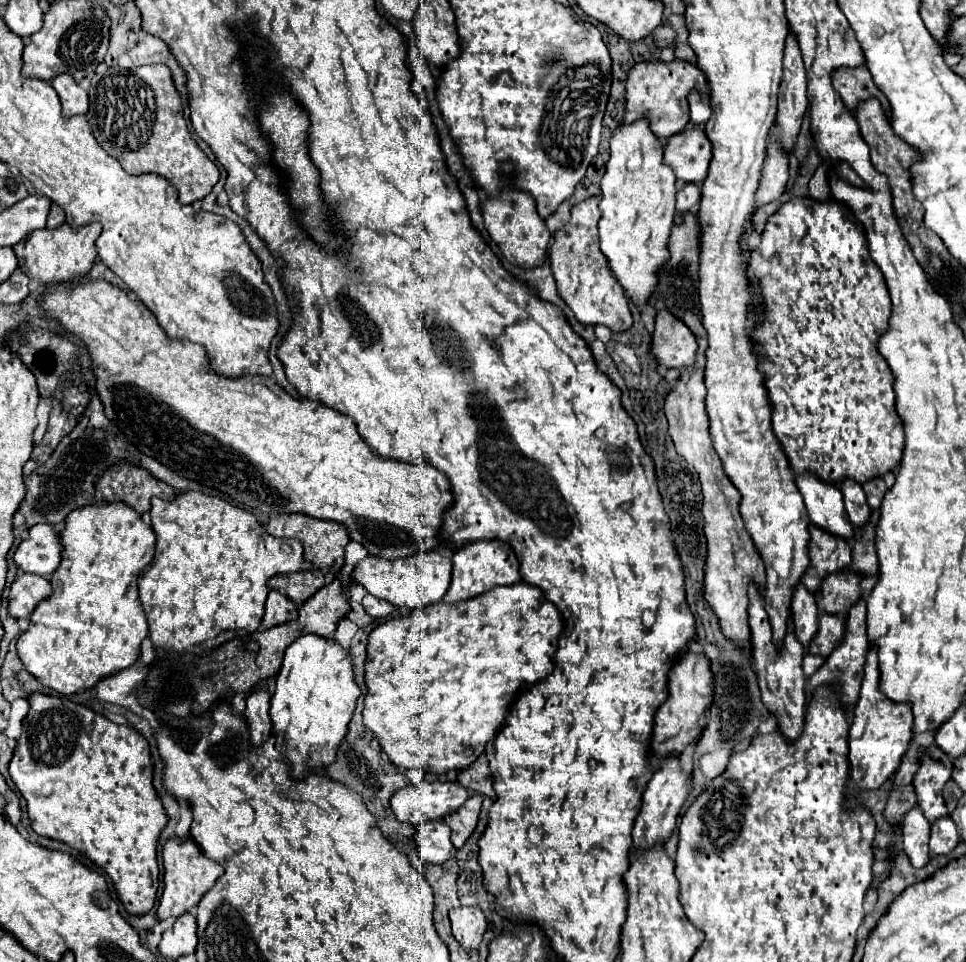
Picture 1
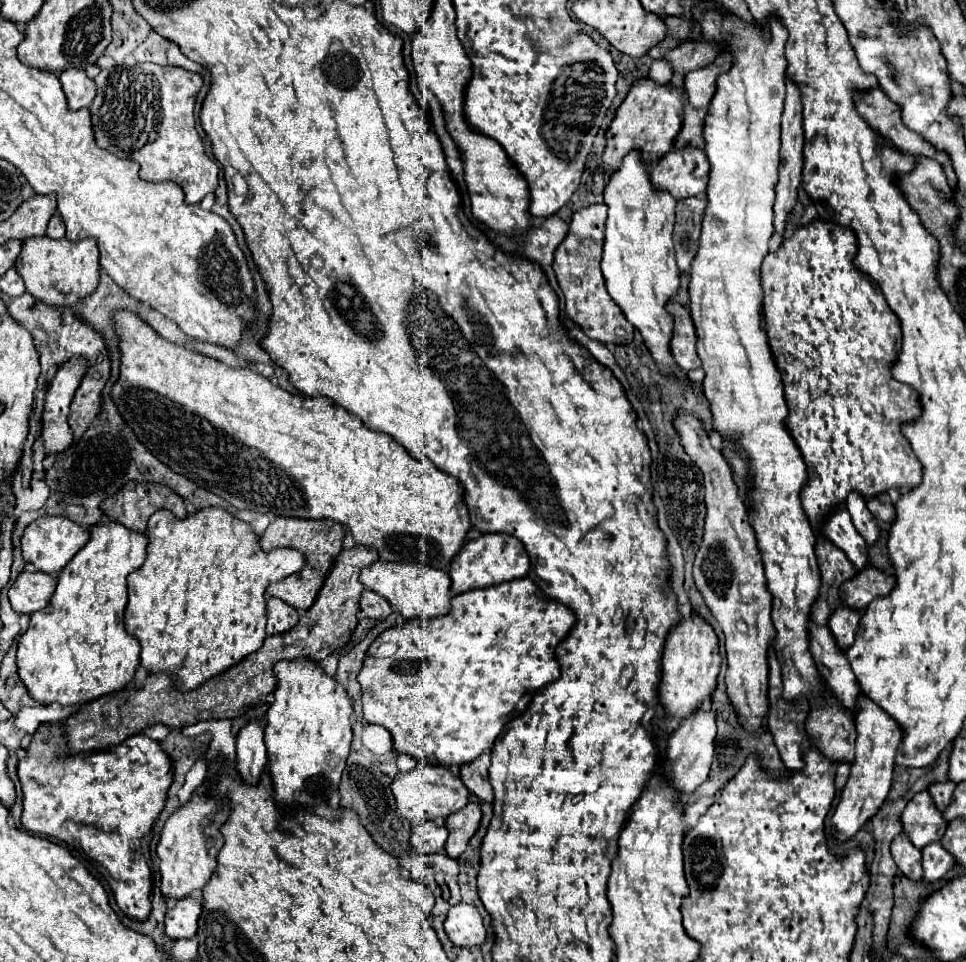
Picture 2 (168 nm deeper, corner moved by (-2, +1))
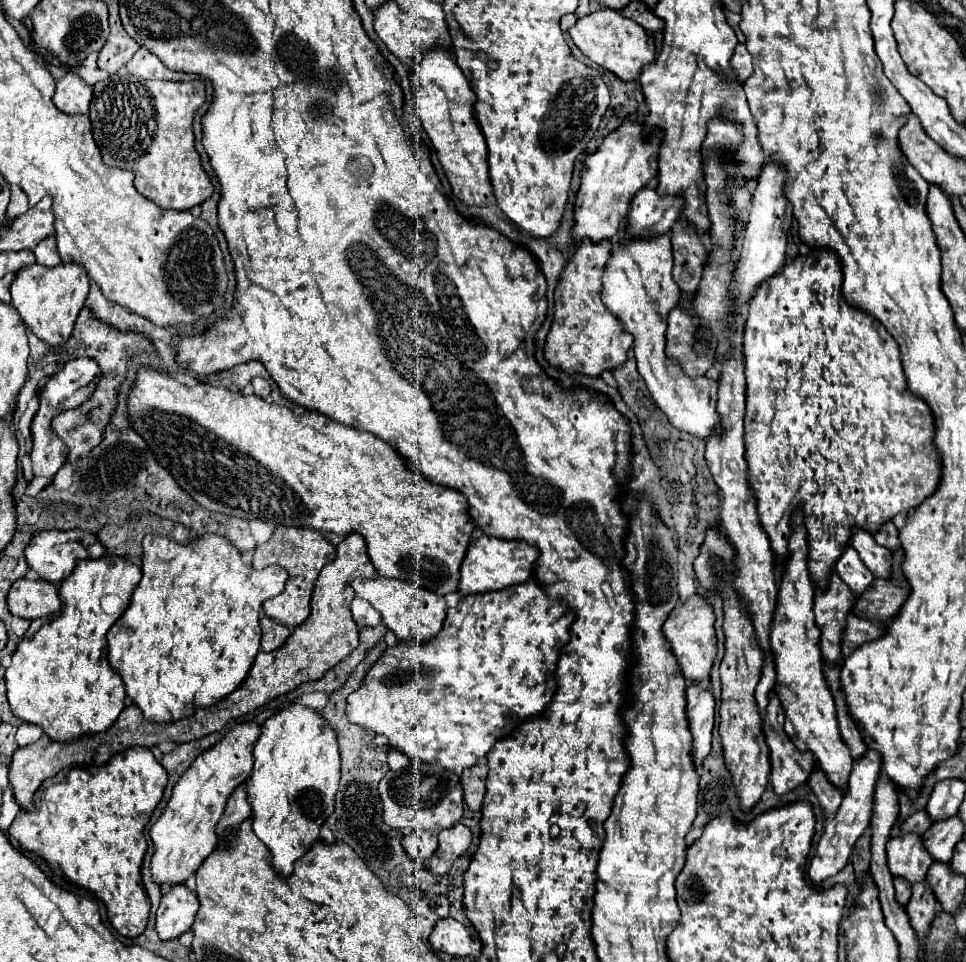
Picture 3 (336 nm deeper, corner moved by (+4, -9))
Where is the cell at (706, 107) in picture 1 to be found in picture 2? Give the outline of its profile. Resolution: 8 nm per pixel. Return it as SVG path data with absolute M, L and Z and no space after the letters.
M717 55L713 63L707 67L699 67L695 71L689 71L685 75L685 89L689 95L689 103L695 109L707 109L713 95L715 95L715 81L721 73L729 71L731 57L729 55Z

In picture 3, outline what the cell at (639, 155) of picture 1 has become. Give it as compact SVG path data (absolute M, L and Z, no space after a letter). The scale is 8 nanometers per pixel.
M667 235L653 239L637 239L623 245L623 239L611 251L609 265L603 273L603 303L621 321L623 329L635 337L633 351L637 369L647 383L647 389L657 407L667 415L669 423L697 439L707 441L713 433L721 433L717 413L717 387L719 383L707 377L687 377L681 363L665 353L667 315L677 307L681 291L671 277L673 255Z

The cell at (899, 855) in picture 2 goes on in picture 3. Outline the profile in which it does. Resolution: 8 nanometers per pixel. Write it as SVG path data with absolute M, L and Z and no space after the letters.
M897 879L895 881L895 899L899 905L907 905L909 903L909 897L911 897L911 885L903 879Z

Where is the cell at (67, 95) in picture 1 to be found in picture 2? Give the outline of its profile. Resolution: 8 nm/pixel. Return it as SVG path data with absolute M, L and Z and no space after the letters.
M65 69L61 71L59 81L63 85L63 93L71 109L83 109L91 105L95 97L95 83L85 75L85 71Z

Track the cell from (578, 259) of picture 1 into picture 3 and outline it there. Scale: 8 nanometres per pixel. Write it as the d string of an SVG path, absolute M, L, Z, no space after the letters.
M609 241L579 243L555 287L555 315L547 333L543 357L549 365L569 375L599 377L603 371L613 371L627 361L627 351L633 343L633 337L623 331L617 317L601 301L601 273L605 271L609 253Z

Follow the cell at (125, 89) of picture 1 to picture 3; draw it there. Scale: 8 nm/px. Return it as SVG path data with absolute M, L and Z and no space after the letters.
M111 75L105 81L99 81L93 87L91 111L89 119L93 125L93 135L97 147L101 149L103 161L109 167L121 167L135 173L135 189L155 201L161 209L187 211L195 205L207 201L213 193L213 185L209 189L209 177L201 167L199 153L193 143L193 117L197 109L205 103L205 85L203 81L141 81L137 77L119 77Z

